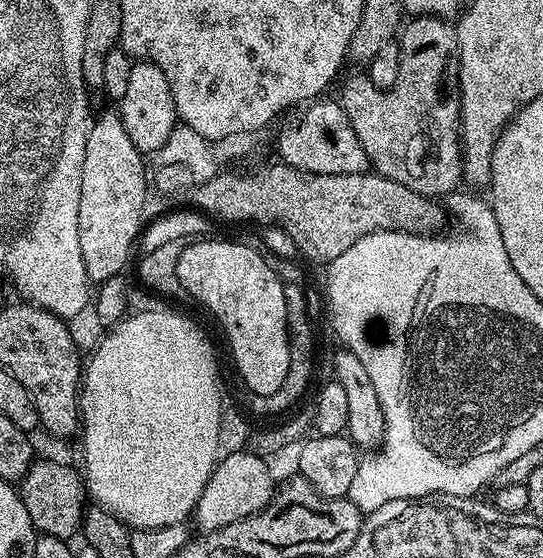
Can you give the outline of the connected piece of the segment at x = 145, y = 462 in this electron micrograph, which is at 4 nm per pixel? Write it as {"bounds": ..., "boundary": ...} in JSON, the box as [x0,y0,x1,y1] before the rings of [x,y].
{"bounds":[79,309,223,529],"boundary":[[[149,309],[146,313],[134,312],[132,315],[126,316],[125,320],[118,321],[116,325],[108,330],[109,333],[97,345],[97,350],[93,353],[93,358],[88,358],[87,364],[83,369],[83,380],[79,386],[79,438],[81,437],[81,457],[85,460],[85,469],[83,468],[83,480],[88,493],[98,506],[101,506],[110,512],[111,515],[117,516],[125,526],[133,529],[162,529],[163,527],[171,527],[172,525],[182,524],[186,519],[185,516],[192,514],[197,508],[197,500],[199,495],[203,495],[203,487],[207,487],[207,479],[213,474],[209,470],[209,464],[213,459],[214,446],[217,440],[217,413],[218,413],[218,390],[223,386],[223,381],[217,378],[217,357],[213,354],[213,345],[209,342],[209,337],[192,321],[189,317],[184,317],[181,313],[172,313],[169,309]]]}

